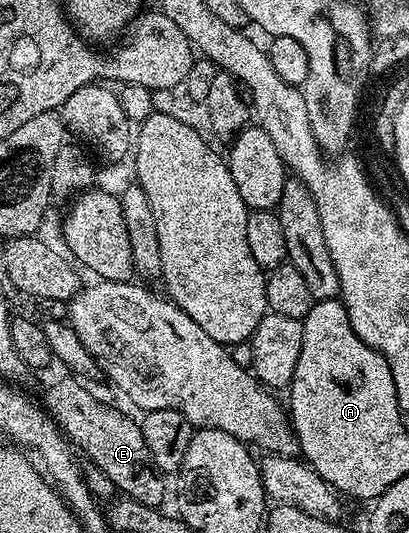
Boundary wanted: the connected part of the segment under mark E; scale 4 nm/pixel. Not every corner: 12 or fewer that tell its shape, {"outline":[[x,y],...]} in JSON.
{"outline":[[65,376],[43,408],[123,496],[163,506],[139,420]]}

